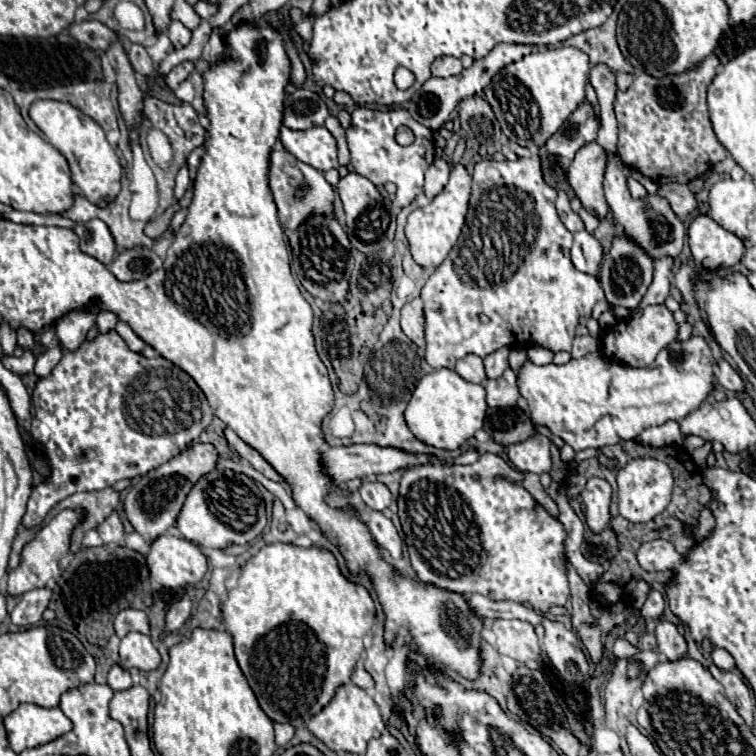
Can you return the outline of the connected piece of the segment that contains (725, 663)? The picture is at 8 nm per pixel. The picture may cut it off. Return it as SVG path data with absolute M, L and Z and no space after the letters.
M716 648L716 650L712 652L712 660L714 660L714 664L716 664L718 668L722 668L722 670L734 670L734 668L736 668L734 658L732 658L726 650L722 650L722 648Z

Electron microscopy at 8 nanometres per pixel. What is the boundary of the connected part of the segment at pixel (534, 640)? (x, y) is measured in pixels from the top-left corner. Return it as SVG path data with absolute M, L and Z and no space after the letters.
M496 620L492 630L496 634L496 650L500 654L506 654L522 664L540 658L542 650L532 624L522 620Z

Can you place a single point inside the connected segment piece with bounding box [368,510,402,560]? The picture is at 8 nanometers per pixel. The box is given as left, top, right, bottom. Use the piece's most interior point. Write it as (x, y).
(381, 526)

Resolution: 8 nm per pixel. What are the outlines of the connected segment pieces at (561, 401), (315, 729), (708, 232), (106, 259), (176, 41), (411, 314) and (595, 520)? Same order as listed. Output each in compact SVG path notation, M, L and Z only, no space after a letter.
M690 336L688 340L676 340L668 344L652 366L632 368L610 362L600 352L586 354L580 360L570 360L562 366L546 364L536 366L526 360L516 372L518 390L528 400L532 422L550 428L552 434L560 436L566 444L570 444L576 452L584 448L602 448L608 444L618 444L622 440L636 438L648 426L660 426L668 420L682 420L690 412L694 412L712 392L714 388L714 368L716 356L708 342L702 336Z
M348 682L338 688L336 696L332 698L332 702L328 706L322 708L322 712L318 712L314 718L310 718L308 730L334 752L364 754L368 740L378 738L380 732L384 730L384 720L382 720L380 708L376 706L374 698L368 692L364 692L362 688Z
M698 216L698 218L692 220L692 224L688 228L688 244L690 244L690 252L692 252L696 268L700 264L704 270L718 270L722 266L730 268L730 266L738 264L744 256L742 240L736 234L718 226L710 216Z
M94 218L88 222L76 222L72 228L80 238L80 250L88 256L94 256L102 264L110 264L116 254L116 244L106 222Z
M172 20L170 28L168 28L168 38L170 38L170 42L174 44L174 48L186 46L186 44L190 42L190 34L192 34L192 32L190 32L184 24L180 24L178 20Z
M414 298L402 308L402 330L404 334L420 348L426 346L424 340L424 312L422 312L422 300Z
M590 478L580 492L582 502L586 504L586 522L592 532L604 530L610 522L610 498L612 498L612 488L606 480L602 478Z

